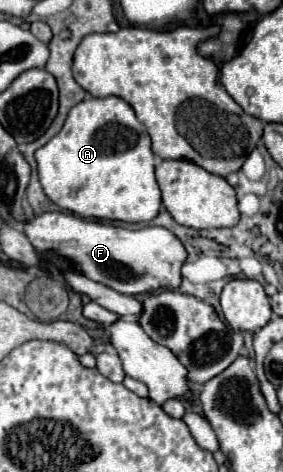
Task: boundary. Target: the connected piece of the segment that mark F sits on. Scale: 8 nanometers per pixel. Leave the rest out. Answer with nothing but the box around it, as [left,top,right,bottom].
[23,212,185,294]

